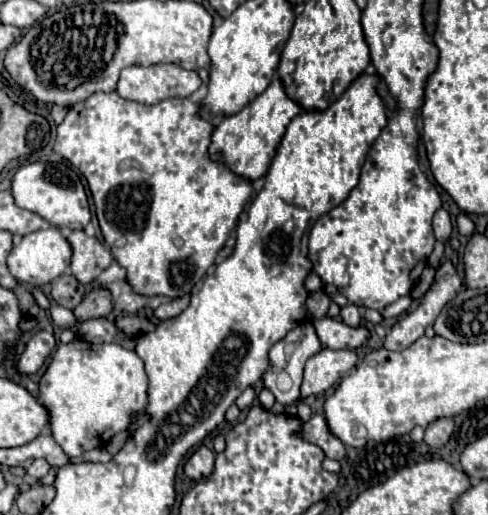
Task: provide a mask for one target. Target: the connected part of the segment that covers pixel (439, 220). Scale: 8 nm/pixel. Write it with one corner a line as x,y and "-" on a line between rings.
439,208
435,212
435,218
433,218
433,230
435,230
435,238
439,242
447,242
449,236
451,236
451,216
447,210

